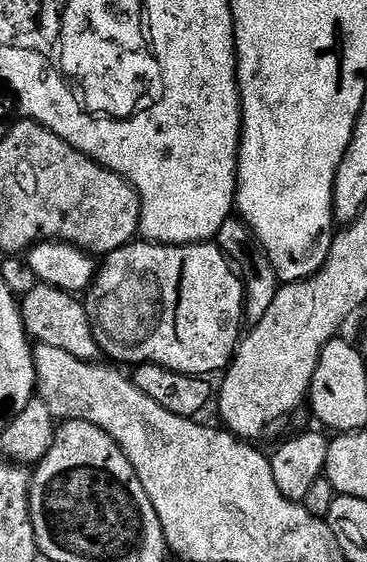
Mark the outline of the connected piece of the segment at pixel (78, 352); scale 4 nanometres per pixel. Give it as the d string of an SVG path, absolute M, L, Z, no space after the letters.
M37 283L34 286L34 289L19 301L25 332L37 345L59 347L59 351L67 351L67 355L75 355L75 359L96 362L102 352L84 304L74 294L64 293L53 285Z

